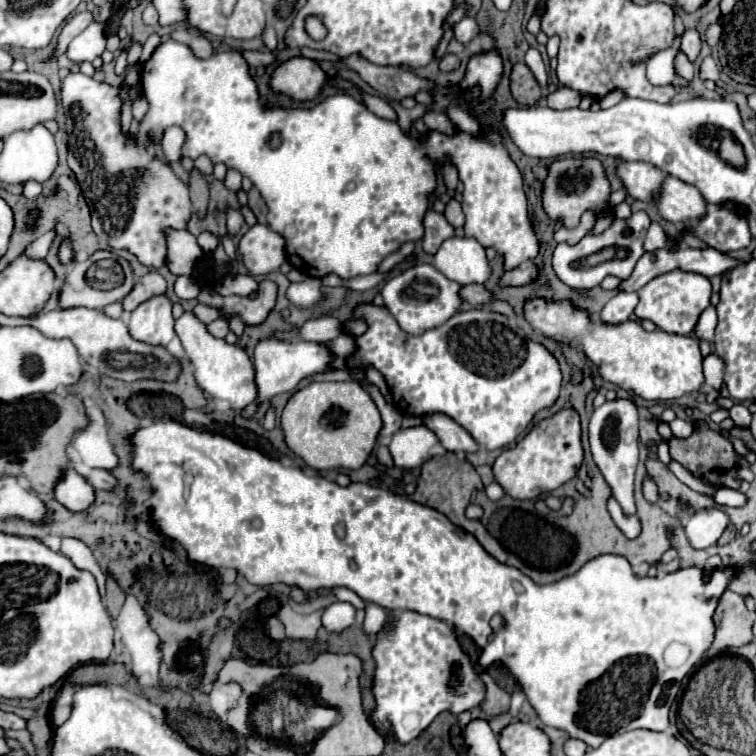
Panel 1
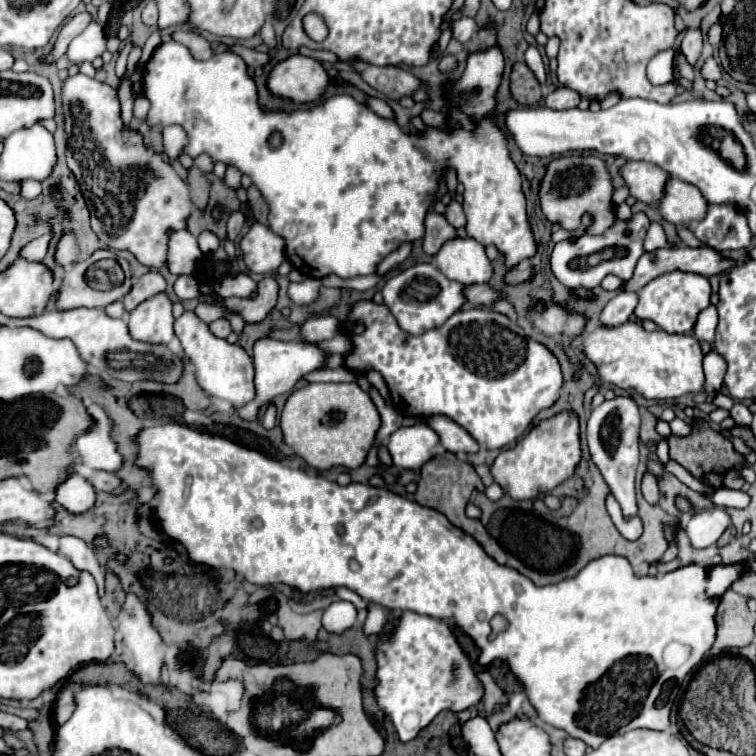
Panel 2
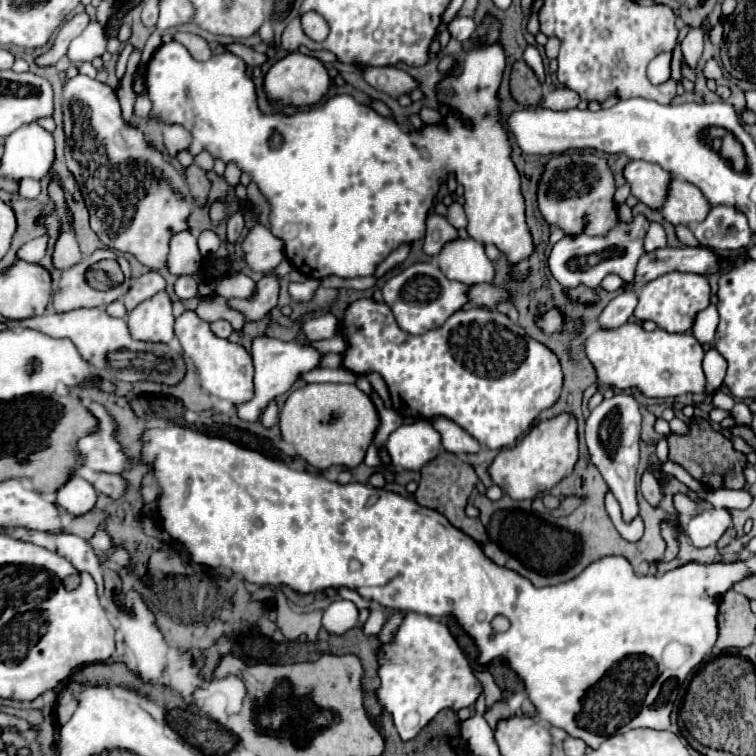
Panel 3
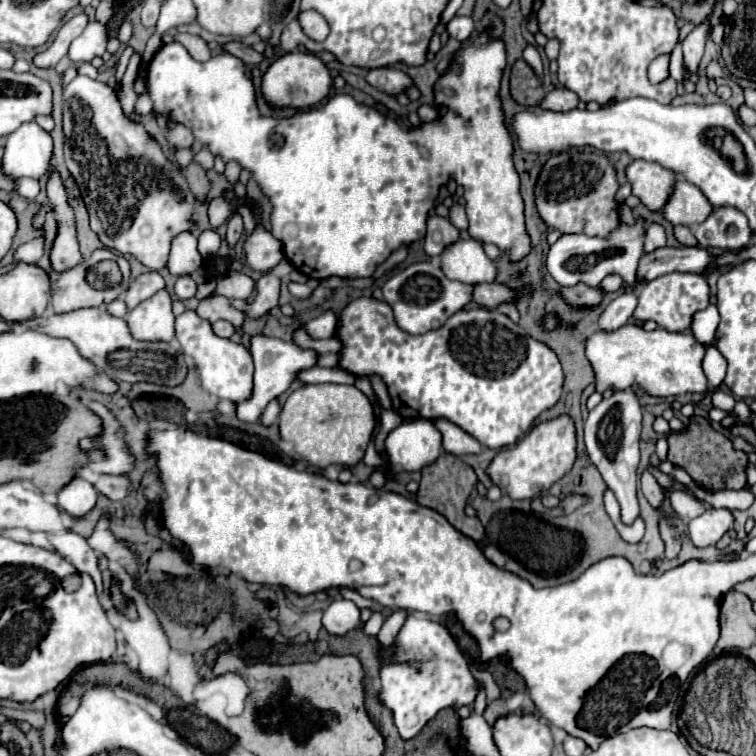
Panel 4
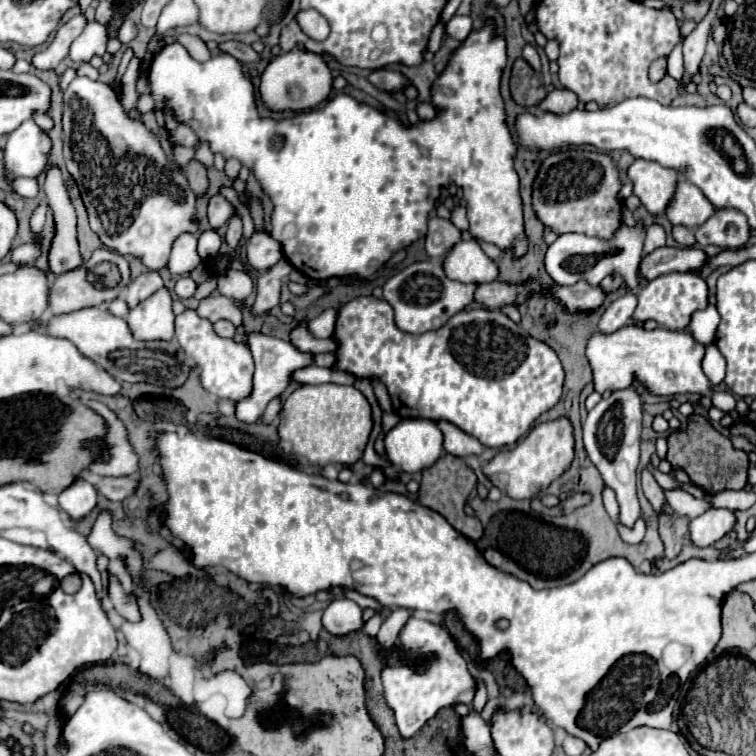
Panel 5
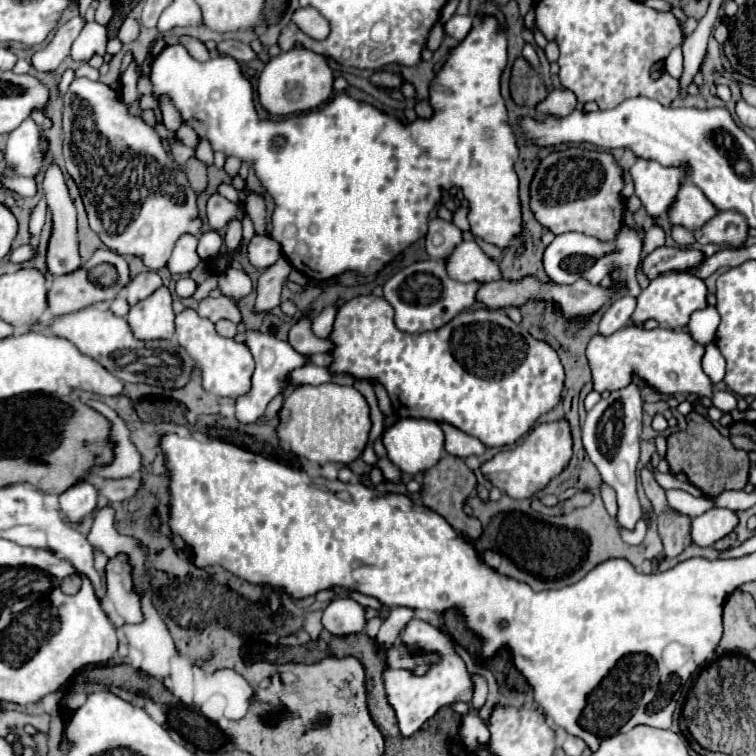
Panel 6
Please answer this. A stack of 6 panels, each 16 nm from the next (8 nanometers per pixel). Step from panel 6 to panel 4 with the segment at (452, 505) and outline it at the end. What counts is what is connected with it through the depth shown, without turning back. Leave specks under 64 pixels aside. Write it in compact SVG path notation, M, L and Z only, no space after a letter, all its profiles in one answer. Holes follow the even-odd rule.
M442 454L432 466L422 470L422 480L420 480L420 488L418 488L418 504L432 508L436 512L440 512L456 530L460 530L462 534L466 534L472 540L480 540L480 536L484 536L484 528L480 524L478 518L470 518L464 514L464 506L466 500L470 496L470 492L476 488L478 478L474 474L474 470L462 462L462 458L452 456L452 454Z

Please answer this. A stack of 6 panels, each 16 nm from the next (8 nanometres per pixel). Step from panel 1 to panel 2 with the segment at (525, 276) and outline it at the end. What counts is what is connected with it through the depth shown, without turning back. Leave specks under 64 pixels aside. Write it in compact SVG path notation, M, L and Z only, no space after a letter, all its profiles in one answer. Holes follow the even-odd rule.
M524 260L524 262L520 262L514 270L508 272L506 282L524 282L524 280L528 280L530 274L532 274L532 266L530 266L528 260Z

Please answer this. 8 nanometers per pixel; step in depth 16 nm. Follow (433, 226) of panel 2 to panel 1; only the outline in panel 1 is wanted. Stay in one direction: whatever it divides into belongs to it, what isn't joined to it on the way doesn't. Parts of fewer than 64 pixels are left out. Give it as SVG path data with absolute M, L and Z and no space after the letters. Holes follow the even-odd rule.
M428 210L424 216L424 252L426 254L436 254L436 248L440 248L440 244L448 238L454 236L454 228L448 224L448 220L444 218L444 214L438 214L434 210Z

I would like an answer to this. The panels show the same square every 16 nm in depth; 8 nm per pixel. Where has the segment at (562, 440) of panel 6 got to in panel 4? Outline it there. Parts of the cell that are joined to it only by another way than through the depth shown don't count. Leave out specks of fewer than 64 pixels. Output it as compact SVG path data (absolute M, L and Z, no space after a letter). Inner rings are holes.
M560 416L550 422L542 422L526 434L518 446L500 450L494 460L484 468L490 480L510 498L524 500L534 498L538 492L548 490L558 478L562 478L576 458L576 438L574 438L574 422L568 416Z

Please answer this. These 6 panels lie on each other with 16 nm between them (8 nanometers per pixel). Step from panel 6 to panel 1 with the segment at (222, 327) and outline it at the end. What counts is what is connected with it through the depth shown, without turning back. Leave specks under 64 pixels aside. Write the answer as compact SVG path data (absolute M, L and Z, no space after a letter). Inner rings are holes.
M218 318L218 320L210 322L210 324L208 324L208 330L210 330L210 334L216 336L216 338L226 338L226 336L230 334L230 326L228 326L228 320L226 320L226 318Z

